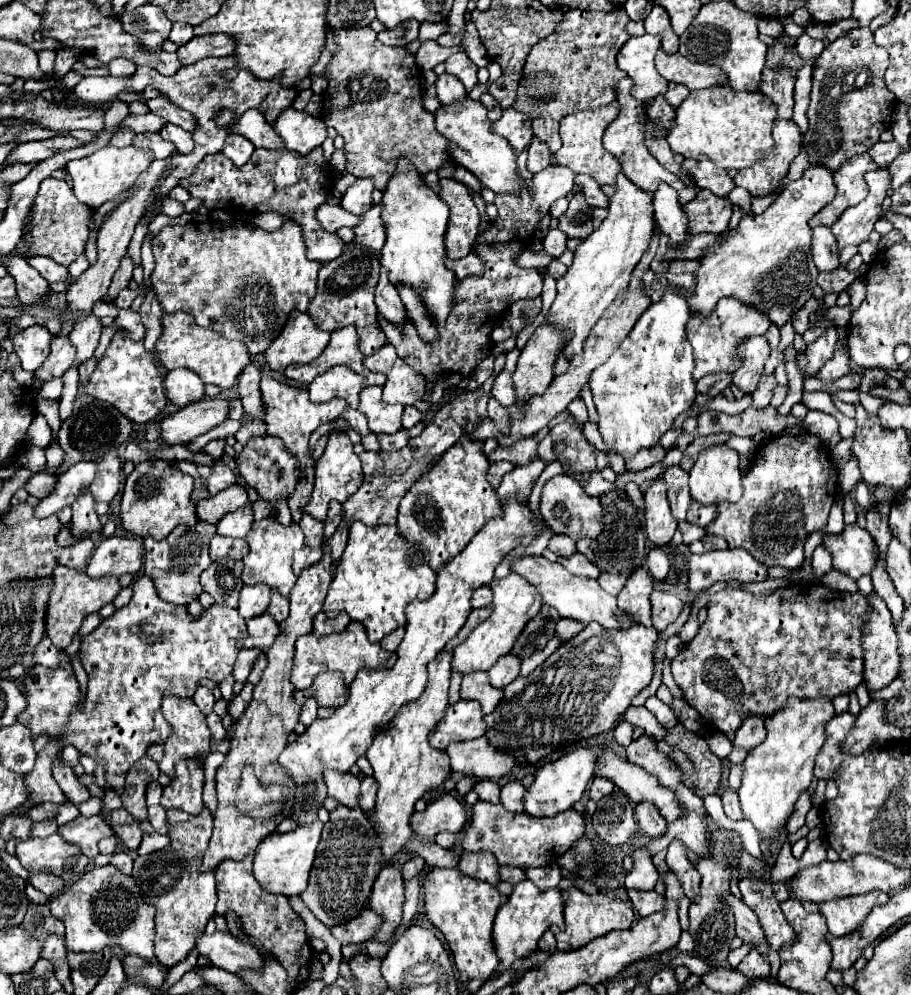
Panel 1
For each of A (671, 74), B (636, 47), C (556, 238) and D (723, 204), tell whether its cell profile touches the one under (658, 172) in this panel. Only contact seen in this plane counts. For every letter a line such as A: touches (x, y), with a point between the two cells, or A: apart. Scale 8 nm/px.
A: apart
B: touches (631, 90)
C: apart
D: touches (692, 199)

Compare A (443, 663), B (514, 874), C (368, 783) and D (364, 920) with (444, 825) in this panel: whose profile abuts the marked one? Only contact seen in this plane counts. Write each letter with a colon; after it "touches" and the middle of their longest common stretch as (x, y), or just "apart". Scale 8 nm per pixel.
A: touches (410, 824)
B: apart
C: apart
D: apart

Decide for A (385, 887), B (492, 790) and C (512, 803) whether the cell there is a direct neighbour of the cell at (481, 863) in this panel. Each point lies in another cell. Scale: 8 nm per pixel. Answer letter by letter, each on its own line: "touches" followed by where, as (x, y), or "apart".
A: apart
B: apart
C: apart

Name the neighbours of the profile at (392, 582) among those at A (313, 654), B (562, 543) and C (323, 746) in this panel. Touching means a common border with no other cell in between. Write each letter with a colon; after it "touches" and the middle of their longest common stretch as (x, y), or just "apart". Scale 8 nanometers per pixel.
A: touches (364, 629)
B: apart
C: touches (420, 598)

